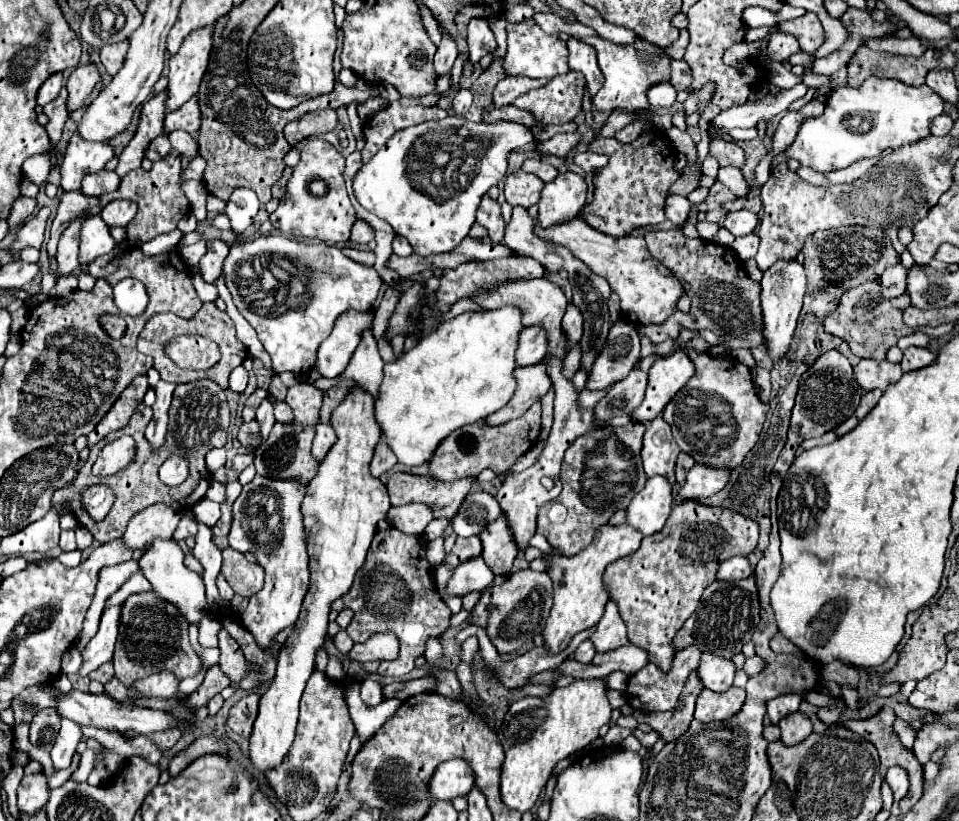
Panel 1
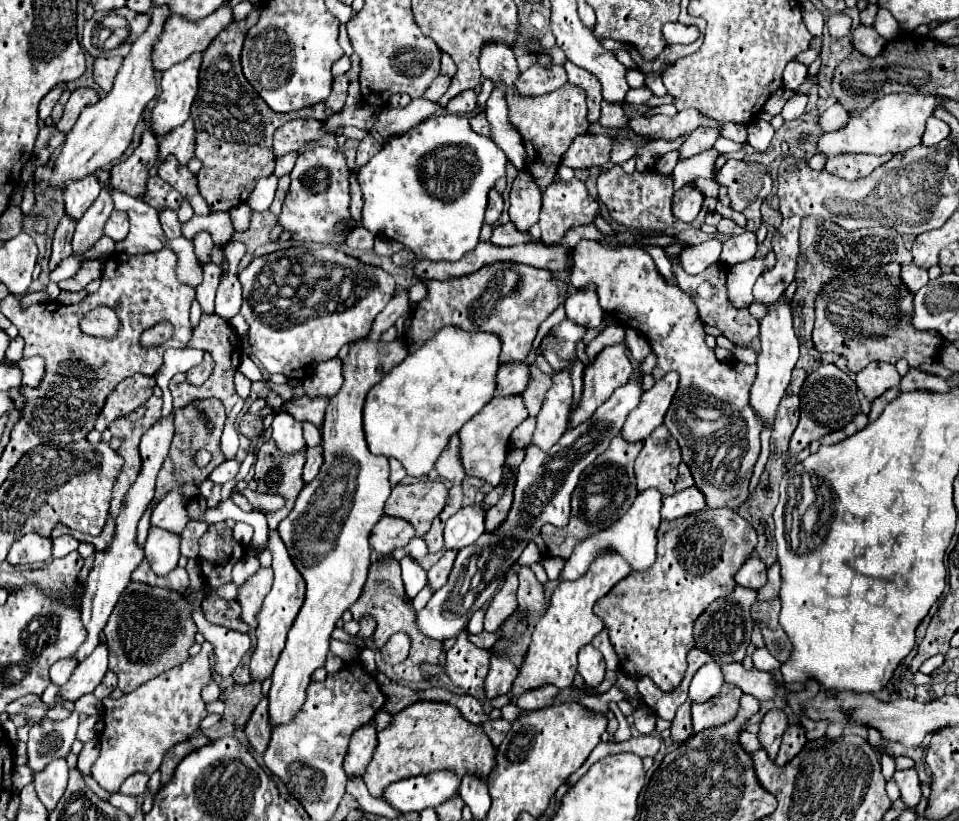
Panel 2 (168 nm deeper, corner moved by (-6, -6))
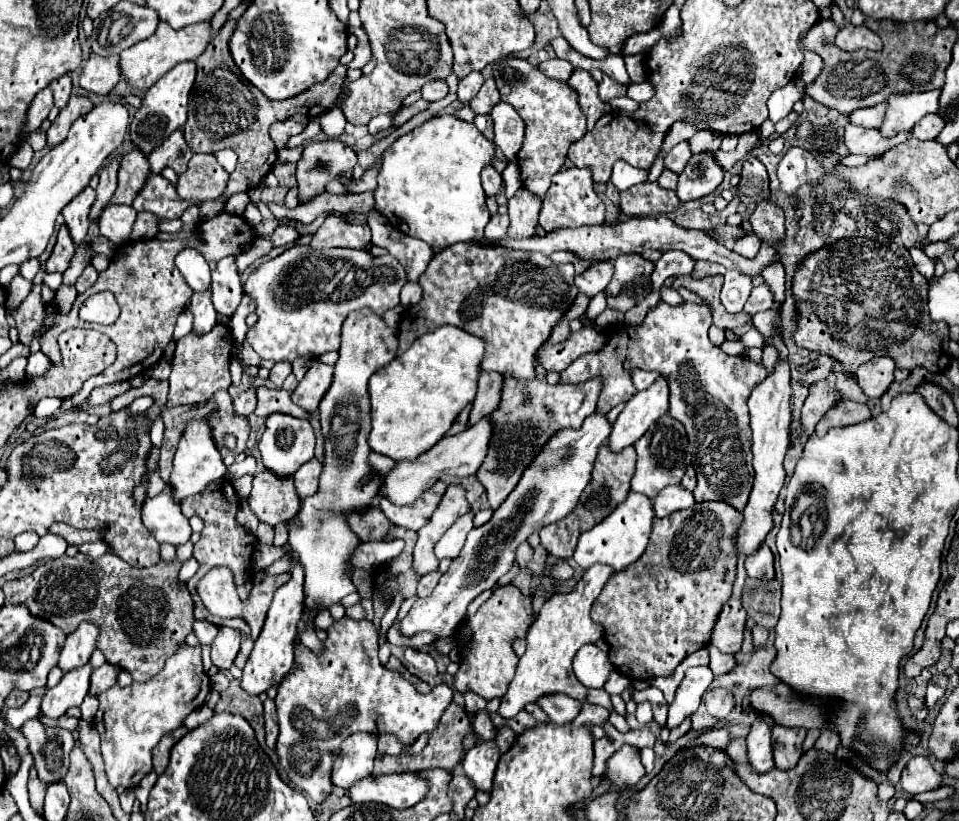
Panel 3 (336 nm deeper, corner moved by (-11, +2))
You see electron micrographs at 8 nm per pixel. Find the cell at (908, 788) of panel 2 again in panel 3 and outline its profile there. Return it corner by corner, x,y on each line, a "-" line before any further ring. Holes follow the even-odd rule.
915,755
905,765
899,783
901,783
903,791
907,791
909,795
917,795
917,793
941,787
941,775
933,769
929,757

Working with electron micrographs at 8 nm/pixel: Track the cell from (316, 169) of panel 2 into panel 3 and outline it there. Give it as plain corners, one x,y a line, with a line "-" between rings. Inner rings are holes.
337,139
307,143
297,163
299,203
309,203
325,193
329,181
343,177
343,173
351,173
355,165
355,151

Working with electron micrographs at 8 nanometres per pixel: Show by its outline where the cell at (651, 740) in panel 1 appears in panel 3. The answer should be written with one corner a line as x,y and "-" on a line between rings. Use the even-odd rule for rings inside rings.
693,667
685,673
685,679
677,689
675,701
669,705
669,717
665,723
667,729
677,727
685,717
697,711
697,707
701,705
701,697
711,685
713,677
715,675
709,667

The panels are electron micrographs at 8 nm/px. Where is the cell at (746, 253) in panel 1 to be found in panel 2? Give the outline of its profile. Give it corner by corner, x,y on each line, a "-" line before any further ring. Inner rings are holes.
768,253
764,259
750,259
728,269
726,295
732,307
744,309
752,303
752,287
766,265
774,265
774,253

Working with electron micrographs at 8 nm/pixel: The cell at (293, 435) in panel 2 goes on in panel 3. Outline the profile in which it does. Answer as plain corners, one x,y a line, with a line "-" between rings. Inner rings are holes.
273,413
267,417
267,429
259,441
259,453
261,461
267,469
271,469
275,475
293,475
303,463
313,459
315,451
315,435
313,427
307,419
297,419
285,413

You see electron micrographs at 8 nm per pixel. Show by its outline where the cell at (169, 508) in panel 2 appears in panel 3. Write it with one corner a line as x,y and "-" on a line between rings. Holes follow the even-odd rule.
201,419
189,423
181,441
179,441
175,459
173,459
173,471
171,471
171,481
169,481
169,485
173,489
173,501
177,505
181,505
183,499
205,491
205,487
209,487
211,483
219,481
225,475
227,475
227,467
225,467
215,443
213,443
209,423
201,421

